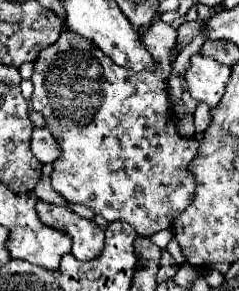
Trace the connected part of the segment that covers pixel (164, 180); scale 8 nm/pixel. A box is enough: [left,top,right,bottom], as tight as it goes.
[31,19,201,237]

